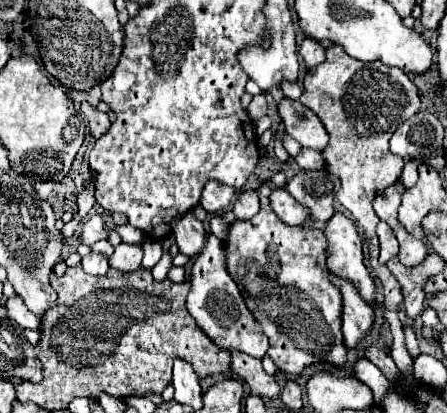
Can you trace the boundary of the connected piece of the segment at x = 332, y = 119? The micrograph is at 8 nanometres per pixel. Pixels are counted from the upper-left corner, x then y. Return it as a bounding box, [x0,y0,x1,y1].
[298,45,420,373]

